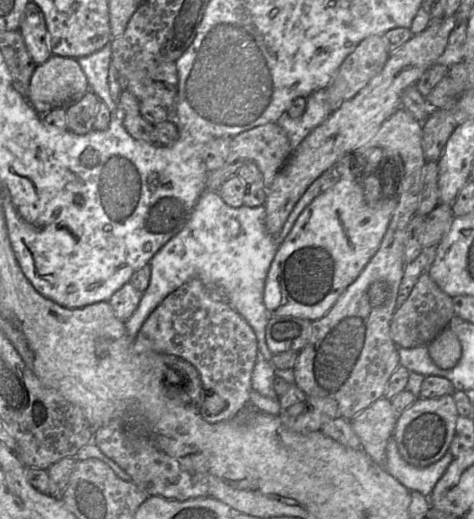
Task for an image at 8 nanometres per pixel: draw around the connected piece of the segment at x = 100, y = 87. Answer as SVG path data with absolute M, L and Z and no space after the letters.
M111 42L90 55L75 59L87 77L89 89L105 102L110 112L115 111L118 104L111 96L108 83L109 66L112 60Z

